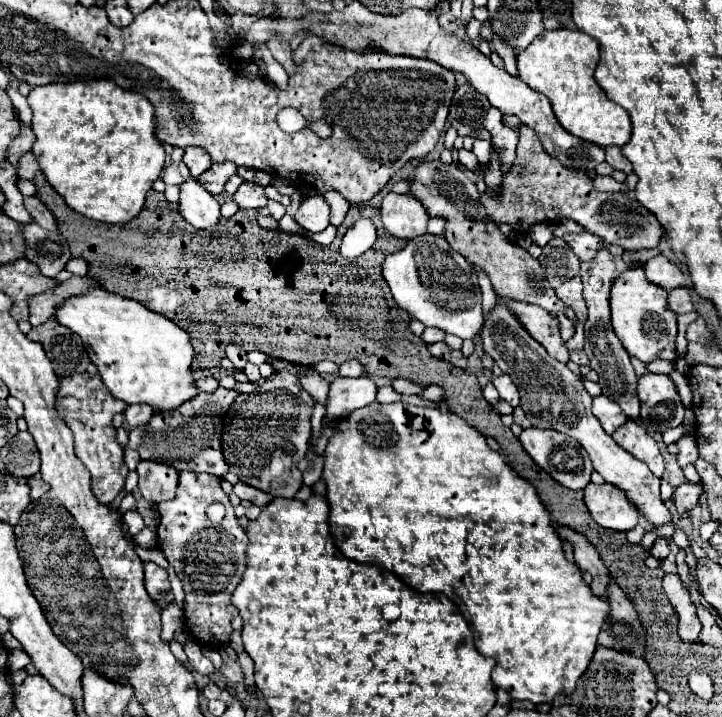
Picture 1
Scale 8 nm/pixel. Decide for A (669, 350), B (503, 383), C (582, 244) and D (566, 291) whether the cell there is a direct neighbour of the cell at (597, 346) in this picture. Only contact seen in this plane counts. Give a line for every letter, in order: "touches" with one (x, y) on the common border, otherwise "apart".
A: touches (611, 322)
B: apart
C: touches (595, 254)
D: touches (583, 298)

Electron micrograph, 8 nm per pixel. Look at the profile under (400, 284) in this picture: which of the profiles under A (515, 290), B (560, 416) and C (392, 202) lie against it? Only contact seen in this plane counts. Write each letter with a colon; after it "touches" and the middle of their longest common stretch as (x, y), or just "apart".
A: touches (458, 252)
B: touches (482, 326)
C: touches (416, 235)

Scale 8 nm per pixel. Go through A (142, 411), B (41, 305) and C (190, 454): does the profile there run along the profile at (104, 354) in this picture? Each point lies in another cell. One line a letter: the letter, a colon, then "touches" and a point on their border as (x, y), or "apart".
A: touches (144, 403)
B: touches (72, 295)
C: touches (178, 405)

